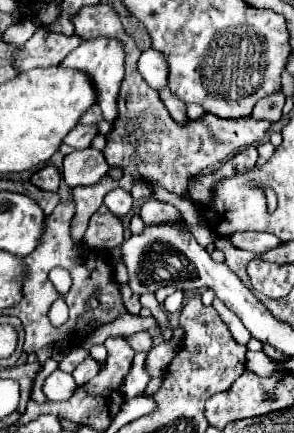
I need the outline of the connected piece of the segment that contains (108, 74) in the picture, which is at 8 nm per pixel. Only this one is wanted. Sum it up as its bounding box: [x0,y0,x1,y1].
[61,38,125,124]

